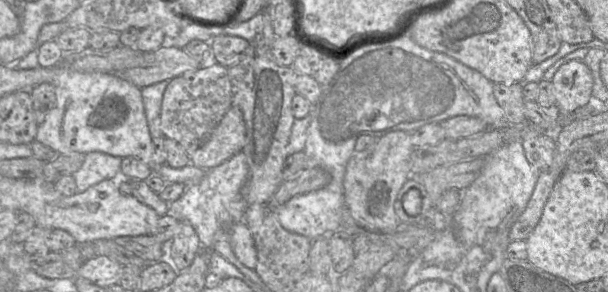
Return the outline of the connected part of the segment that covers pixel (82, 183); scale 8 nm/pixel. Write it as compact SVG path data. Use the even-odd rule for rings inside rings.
M86 153L82 166L72 175L76 181L77 191L83 192L103 180L127 178L120 173L121 162L122 158L107 153Z

